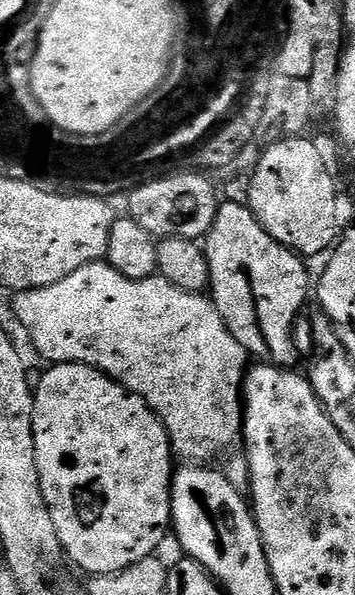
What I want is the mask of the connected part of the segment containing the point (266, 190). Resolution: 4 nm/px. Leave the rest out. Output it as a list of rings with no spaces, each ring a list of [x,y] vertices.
[[[309,137],[278,138],[276,141],[273,141],[270,147],[268,144],[262,150],[261,158],[257,160],[257,166],[254,167],[251,174],[253,180],[251,181],[251,193],[249,194],[247,206],[253,212],[253,216],[263,225],[263,229],[267,229],[267,233],[271,233],[271,237],[275,237],[275,241],[279,241],[285,247],[290,247],[292,251],[296,251],[302,257],[321,254],[324,256],[336,244],[339,238],[339,227],[337,231],[337,183],[333,180],[333,175],[329,172],[329,167],[325,164],[325,159],[321,156],[320,149],[309,140]]]

